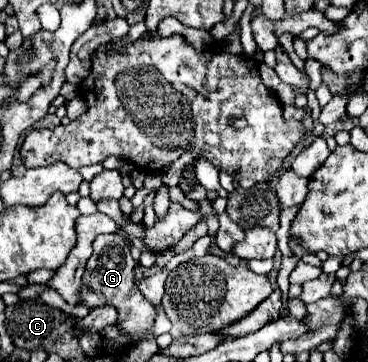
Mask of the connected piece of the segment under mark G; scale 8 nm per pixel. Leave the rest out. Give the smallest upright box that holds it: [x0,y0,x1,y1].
[83,233,155,341]

